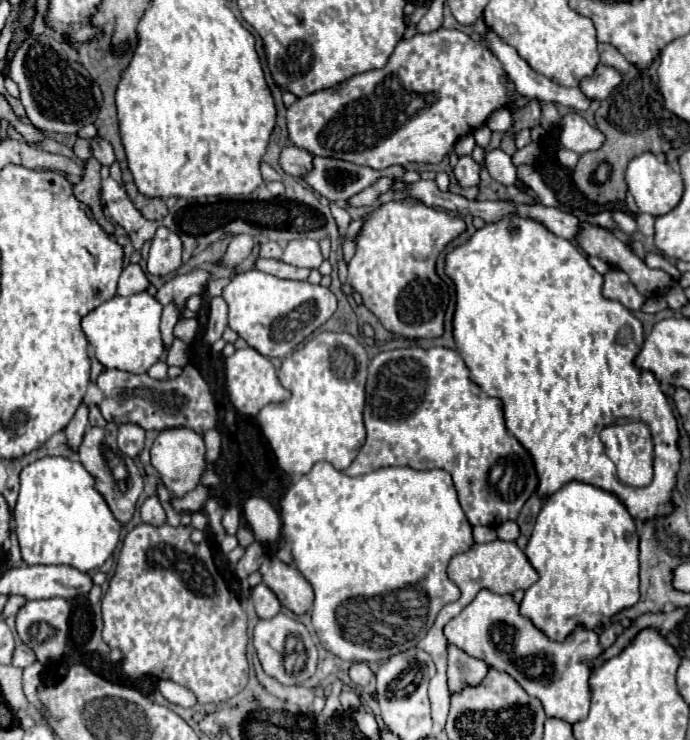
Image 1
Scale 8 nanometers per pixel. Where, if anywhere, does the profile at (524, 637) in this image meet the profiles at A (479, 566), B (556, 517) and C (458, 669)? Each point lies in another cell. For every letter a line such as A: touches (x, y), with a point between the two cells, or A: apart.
A: touches (467, 605)
B: touches (546, 633)
C: touches (469, 654)

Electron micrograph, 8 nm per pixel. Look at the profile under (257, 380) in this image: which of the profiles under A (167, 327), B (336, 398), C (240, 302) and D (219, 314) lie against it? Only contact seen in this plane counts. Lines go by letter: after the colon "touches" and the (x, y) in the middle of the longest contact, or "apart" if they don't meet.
A: apart
B: touches (280, 401)
C: touches (260, 353)
D: apart

